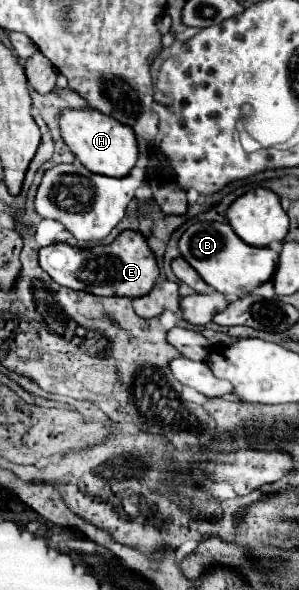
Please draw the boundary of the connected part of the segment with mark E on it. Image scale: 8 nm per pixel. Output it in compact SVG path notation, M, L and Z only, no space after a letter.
M122 231L110 245L74 247L52 243L40 249L40 267L58 283L98 297L142 297L158 279L158 265L146 239L136 231Z

